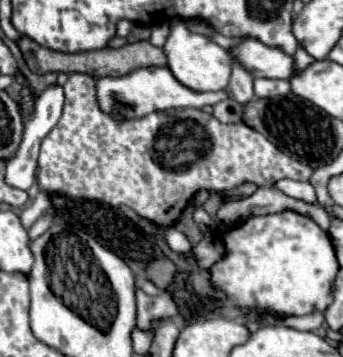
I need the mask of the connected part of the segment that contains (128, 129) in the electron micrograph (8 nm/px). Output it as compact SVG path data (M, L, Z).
M71 73L67 83L63 85L65 89L65 109L63 115L59 119L59 123L45 135L45 139L41 141L41 151L39 151L39 173L37 173L37 185L41 191L47 193L59 193L59 195L67 195L67 197L85 197L85 199L93 199L93 201L101 201L101 203L109 203L111 207L119 207L119 205L127 205L131 207L137 215L153 221L155 225L173 225L175 219L181 215L181 211L185 209L187 201L199 191L199 189L209 189L209 191L227 191L235 185L241 185L245 181L253 181L255 185L271 185L283 177L289 179L305 179L311 177L313 169L305 163L299 163L291 157L287 157L283 151L279 151L265 135L261 135L259 131L247 127L245 123L233 123L233 125L225 125L219 123L213 115L205 113L203 109L169 109L169 111L157 111L157 113L149 113L143 119L137 121L113 121L113 117L105 117L105 113L101 113L97 109L97 103L93 101L93 77L91 75L83 75L83 73Z

